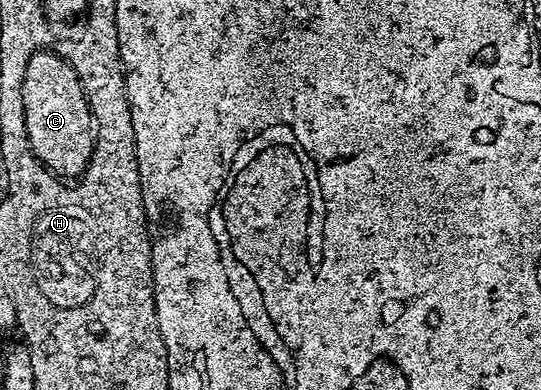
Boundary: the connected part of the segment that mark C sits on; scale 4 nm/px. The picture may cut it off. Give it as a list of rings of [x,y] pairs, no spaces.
[[[43,49],[31,55],[26,62],[26,76],[23,77],[23,112],[25,113],[25,127],[33,155],[39,159],[51,173],[62,180],[76,180],[81,177],[87,164],[93,158],[93,144],[95,141],[95,112],[89,107],[89,99],[81,80],[71,64],[57,53]]]

